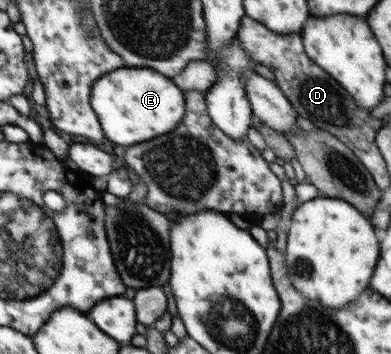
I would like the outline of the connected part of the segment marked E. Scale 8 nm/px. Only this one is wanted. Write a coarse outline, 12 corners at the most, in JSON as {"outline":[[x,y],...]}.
{"outline":[[123,67],[91,86],[107,139],[135,145],[173,131],[183,91]]}

